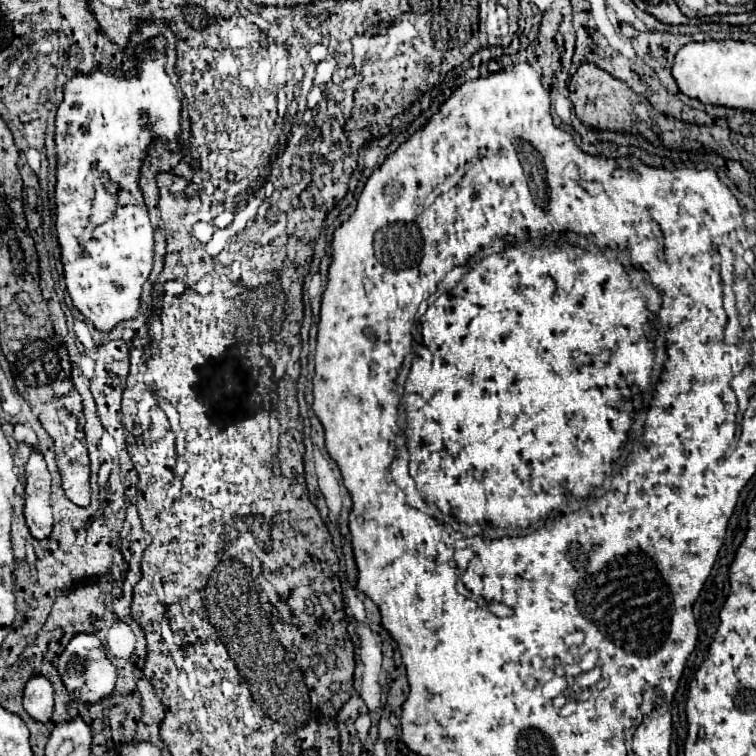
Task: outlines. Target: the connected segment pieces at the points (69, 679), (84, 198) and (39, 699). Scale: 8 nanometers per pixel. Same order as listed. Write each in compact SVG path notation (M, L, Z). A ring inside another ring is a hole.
M77 633L69 645L65 647L63 655L59 657L59 673L61 679L67 687L67 691L71 693L71 697L75 701L85 701L85 703L97 703L103 697L113 693L115 687L115 679L117 679L117 669L115 665L109 661L103 643L99 641L97 635L93 633Z
M155 35L147 43L137 45L135 49L135 71L125 71L111 67L101 71L95 67L91 73L75 71L73 77L63 85L63 101L55 117L55 147L57 147L57 185L55 185L55 231L61 245L61 261L65 269L67 291L73 299L73 305L93 323L97 331L111 331L121 321L131 321L139 313L139 299L145 281L153 269L153 227L143 205L139 177L143 163L147 159L149 147L155 139L165 141L171 153L183 149L179 139L181 133L181 99L171 77L165 71L167 63L167 39L165 35ZM103 185L109 195L119 195L121 189L129 191L133 203L117 205L113 217L105 223L93 223L93 197L95 187Z
M37 675L27 681L23 693L23 707L25 711L41 723L47 723L53 713L53 689L47 677Z

